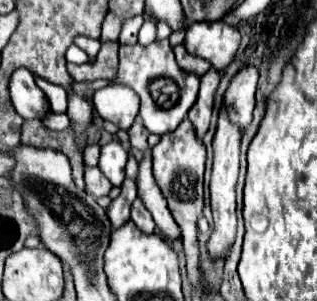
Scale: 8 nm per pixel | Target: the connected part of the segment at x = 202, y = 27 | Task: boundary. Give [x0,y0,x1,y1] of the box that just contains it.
[183,19,241,71]

